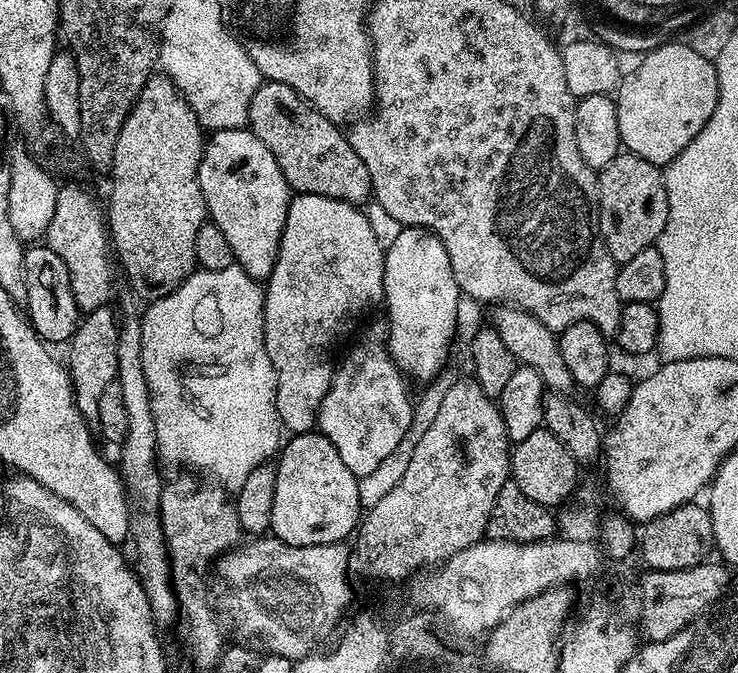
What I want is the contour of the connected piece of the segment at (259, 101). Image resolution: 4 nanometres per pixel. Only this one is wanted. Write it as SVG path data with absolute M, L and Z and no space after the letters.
M265 79L260 89L250 98L247 127L267 146L270 154L274 154L274 162L278 162L293 193L318 194L357 206L367 205L373 199L370 170L366 170L366 162L362 162L354 146L350 146L341 125L326 119L317 108L313 108L290 86L277 80Z

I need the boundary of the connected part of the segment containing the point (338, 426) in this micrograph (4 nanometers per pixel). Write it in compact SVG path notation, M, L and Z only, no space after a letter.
M364 340L356 344L348 352L348 357L341 364L335 365L330 390L326 398L322 398L320 412L316 415L316 422L320 435L326 437L338 450L338 458L346 462L348 469L357 478L372 476L396 451L400 444L405 443L404 435L410 430L412 421L412 410L414 407L414 396L408 393L406 377L396 363L392 361L392 355L388 353L387 343L380 340Z

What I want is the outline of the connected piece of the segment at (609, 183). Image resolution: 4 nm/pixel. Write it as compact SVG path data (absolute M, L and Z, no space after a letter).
M624 150L605 168L599 169L598 183L600 186L600 237L604 239L606 250L616 259L617 265L622 265L630 262L634 254L653 247L659 241L668 217L668 199L664 178L657 165Z

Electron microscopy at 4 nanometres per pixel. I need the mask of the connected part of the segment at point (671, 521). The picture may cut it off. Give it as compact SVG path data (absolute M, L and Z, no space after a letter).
M689 502L647 521L638 536L638 552L644 555L647 567L654 572L686 570L709 559L713 555L712 513L700 502Z

